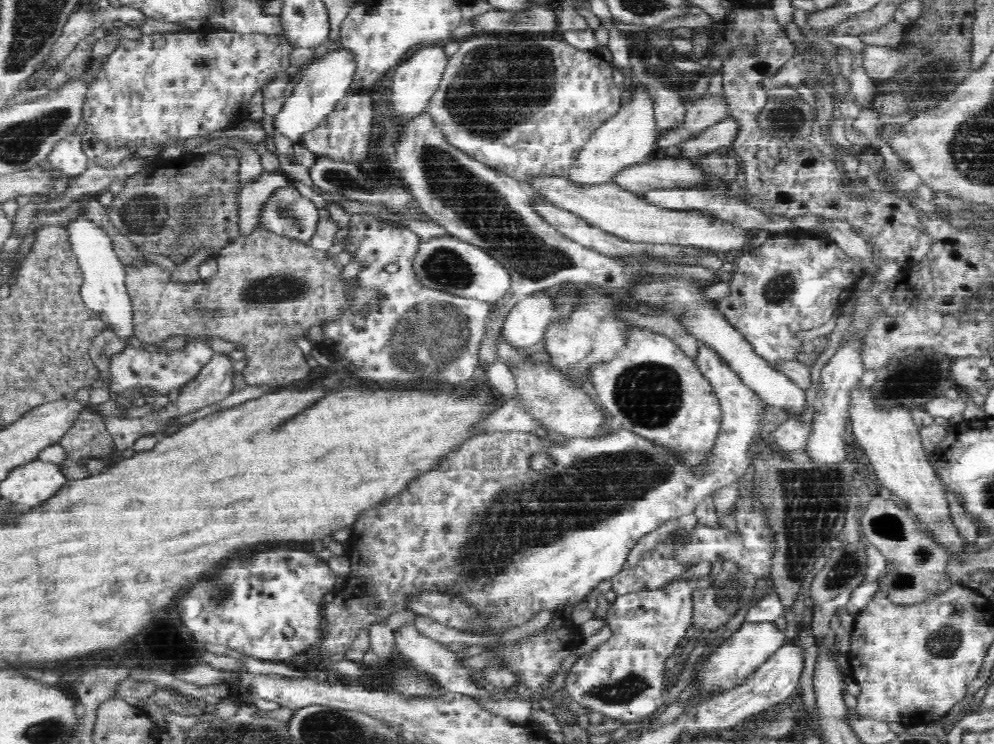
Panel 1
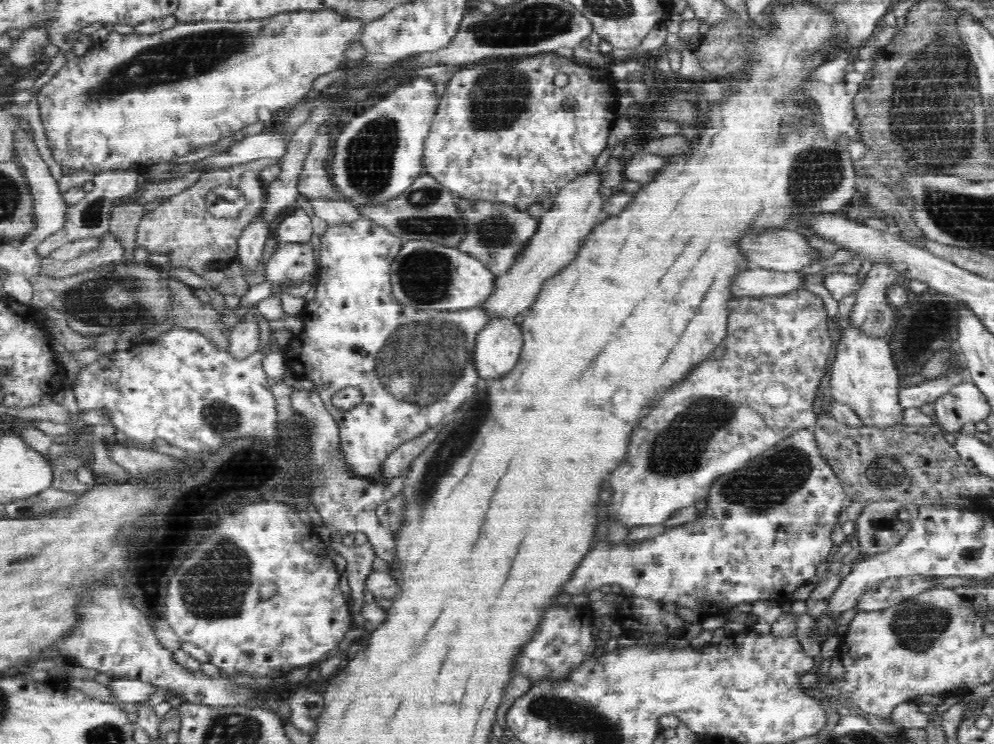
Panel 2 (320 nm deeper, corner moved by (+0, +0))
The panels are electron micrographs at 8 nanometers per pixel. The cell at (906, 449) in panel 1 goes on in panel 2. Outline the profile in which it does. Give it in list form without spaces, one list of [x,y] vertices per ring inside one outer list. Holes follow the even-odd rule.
[[[848,327],[840,335],[837,355],[830,370],[832,397],[846,404],[859,418],[863,430],[892,430],[906,422],[906,409],[900,403],[900,380],[892,364],[892,350],[883,339],[870,338]]]

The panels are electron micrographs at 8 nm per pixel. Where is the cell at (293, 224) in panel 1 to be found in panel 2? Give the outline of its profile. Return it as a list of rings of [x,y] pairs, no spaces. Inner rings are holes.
[[[293,205],[286,210],[286,217],[278,224],[276,236],[285,244],[308,242],[312,233],[311,218],[302,207]]]

